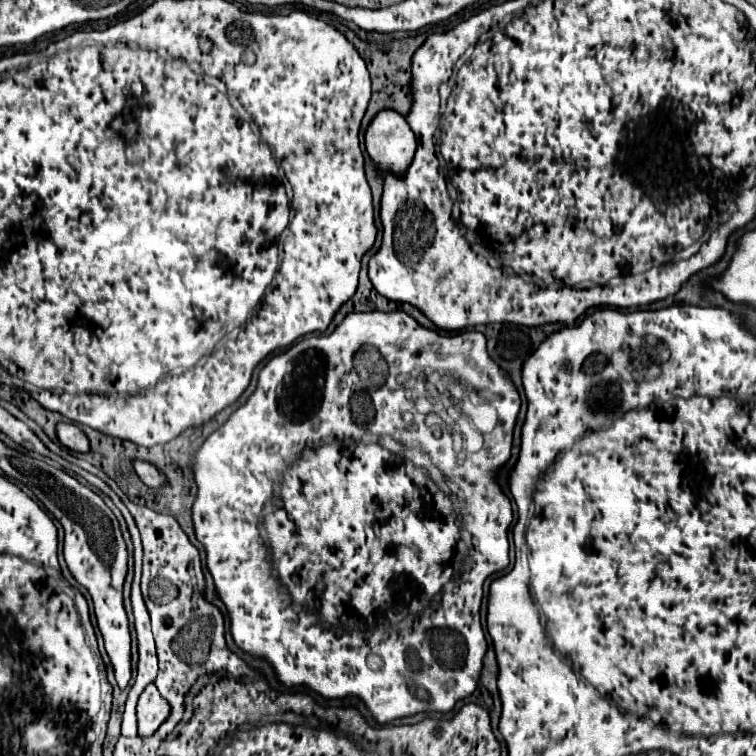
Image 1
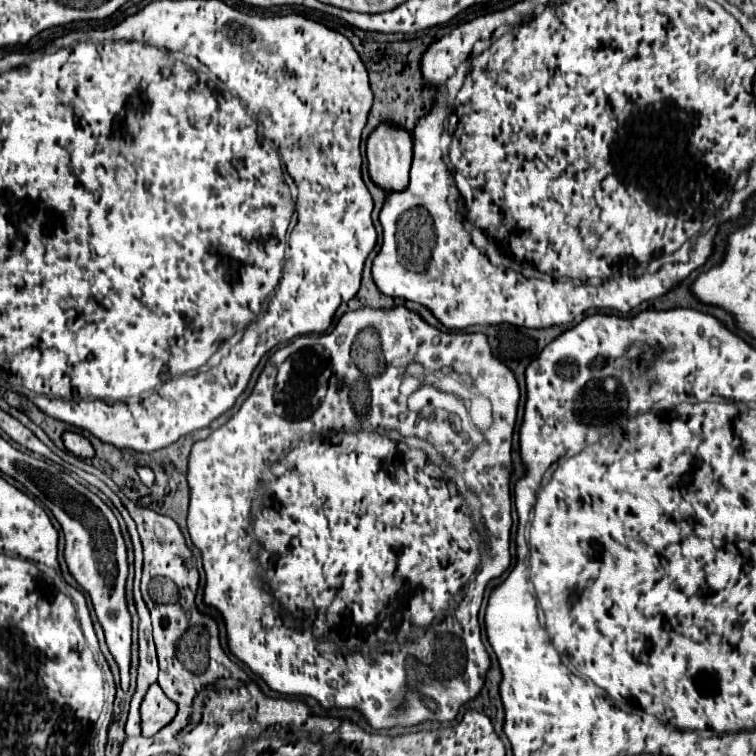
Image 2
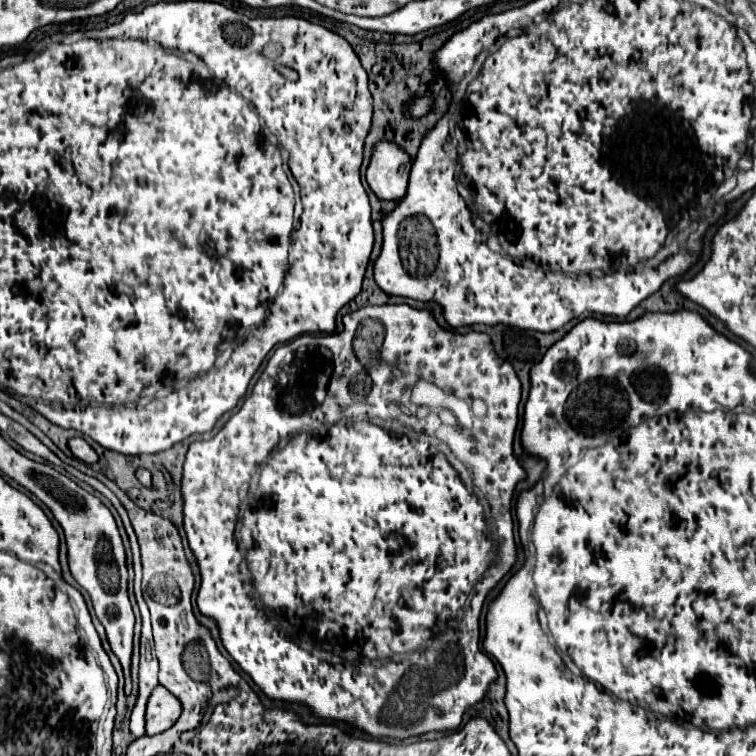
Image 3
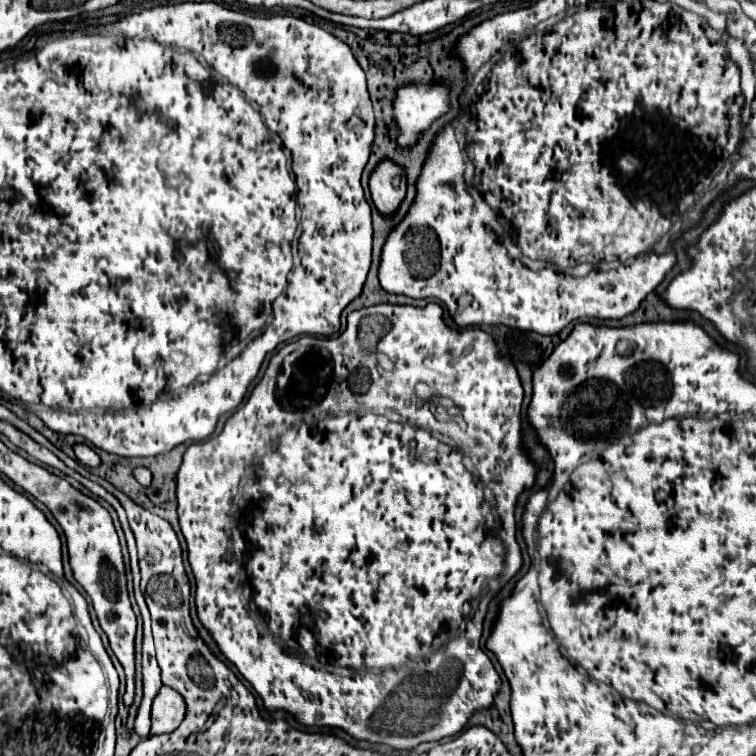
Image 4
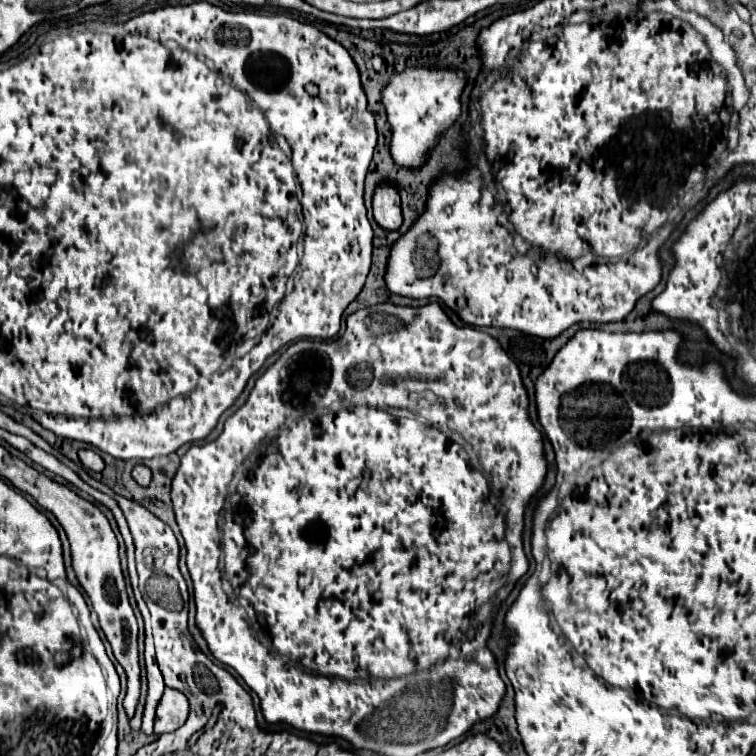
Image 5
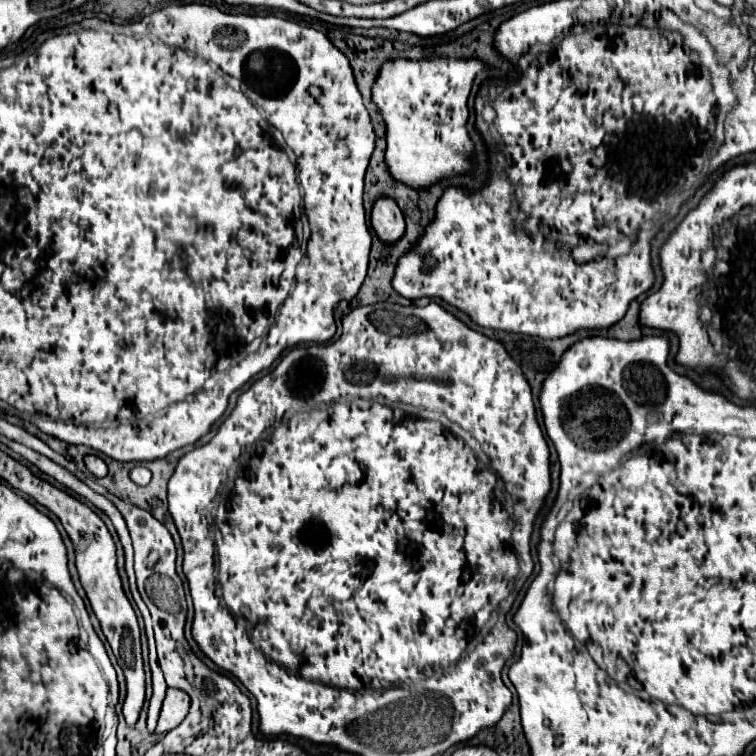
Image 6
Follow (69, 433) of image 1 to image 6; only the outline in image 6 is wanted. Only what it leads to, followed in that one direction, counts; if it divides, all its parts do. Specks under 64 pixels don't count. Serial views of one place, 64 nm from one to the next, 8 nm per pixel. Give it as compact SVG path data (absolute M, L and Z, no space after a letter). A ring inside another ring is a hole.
M88 454L88 456L84 456L84 464L86 464L86 468L94 474L94 476L106 476L106 472L108 472L108 468L106 468L106 464L104 464L104 460L100 458L100 456L94 456L94 454Z

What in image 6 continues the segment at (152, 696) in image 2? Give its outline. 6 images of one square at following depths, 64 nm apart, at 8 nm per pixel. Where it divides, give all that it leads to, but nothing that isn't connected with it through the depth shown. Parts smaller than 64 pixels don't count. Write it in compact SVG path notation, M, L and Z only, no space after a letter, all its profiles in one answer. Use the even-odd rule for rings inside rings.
M168 688L162 710L160 710L156 732L166 734L166 732L174 730L176 726L180 726L180 722L188 716L188 708L190 708L190 696L182 690Z

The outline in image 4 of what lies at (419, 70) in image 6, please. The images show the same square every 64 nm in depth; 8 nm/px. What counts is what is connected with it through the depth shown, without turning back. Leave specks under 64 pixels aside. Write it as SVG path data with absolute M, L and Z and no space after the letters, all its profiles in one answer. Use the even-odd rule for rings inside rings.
M406 84L398 88L398 98L394 100L394 120L400 126L400 146L410 146L418 140L420 132L426 130L434 118L440 118L448 110L448 88L442 84Z

